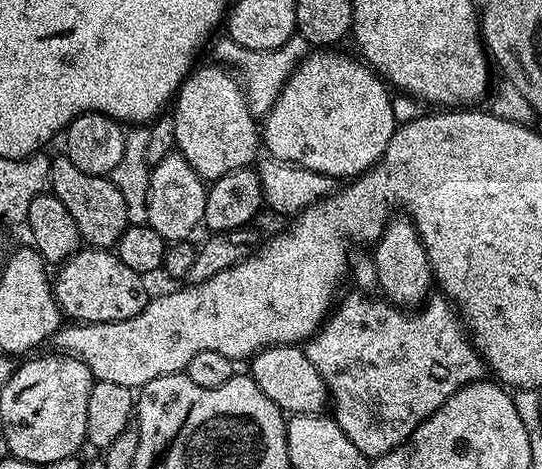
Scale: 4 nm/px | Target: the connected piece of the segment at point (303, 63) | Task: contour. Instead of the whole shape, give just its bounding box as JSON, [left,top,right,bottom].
[261,48,397,180]

